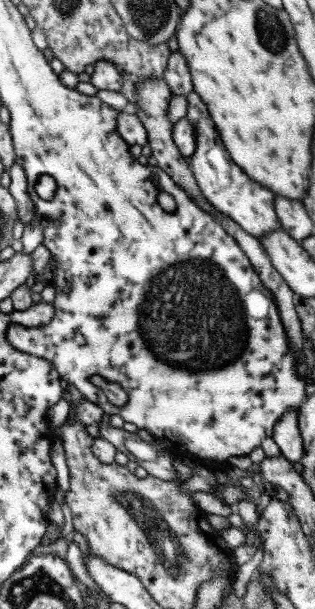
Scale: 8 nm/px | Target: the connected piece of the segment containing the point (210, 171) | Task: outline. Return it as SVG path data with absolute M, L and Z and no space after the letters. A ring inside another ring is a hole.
M196 91L188 95L186 118L192 123L197 137L197 149L190 157L192 171L204 197L221 213L236 221L240 227L257 239L268 237L283 229L276 212L276 195L269 188L255 182L230 157L222 140L220 130L211 117L207 104Z

